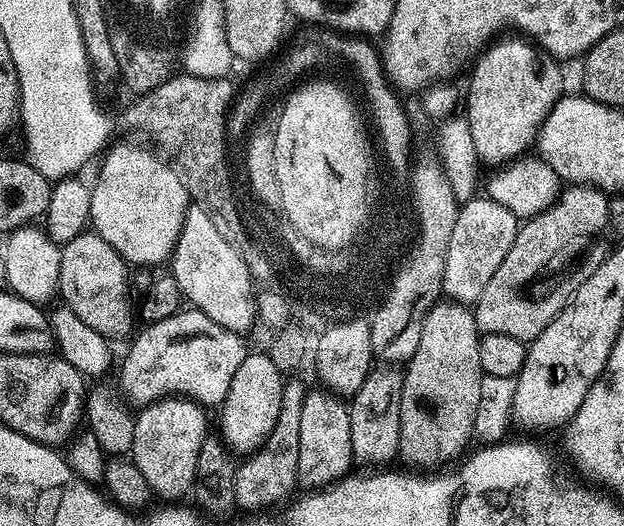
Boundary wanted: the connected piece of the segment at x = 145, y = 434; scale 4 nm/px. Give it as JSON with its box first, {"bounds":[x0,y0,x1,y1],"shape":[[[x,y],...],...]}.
{"bounds":[130,397,208,501],"shape":[[[167,397],[137,412],[130,455],[159,500],[178,501],[181,495],[191,494],[196,457],[200,457],[200,445],[208,438],[205,414],[199,404],[185,397]]]}

